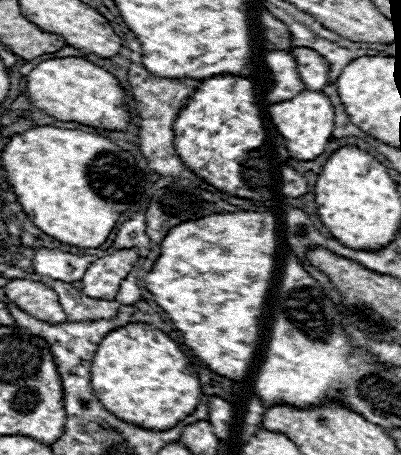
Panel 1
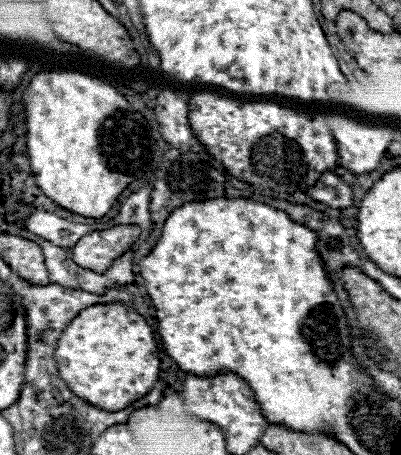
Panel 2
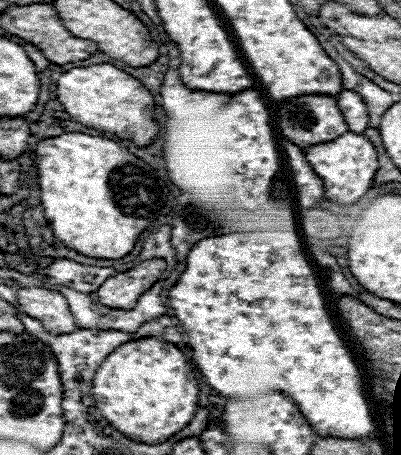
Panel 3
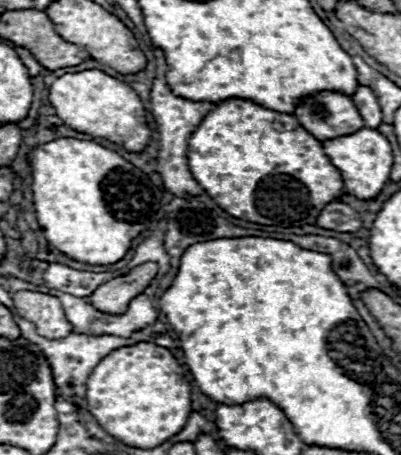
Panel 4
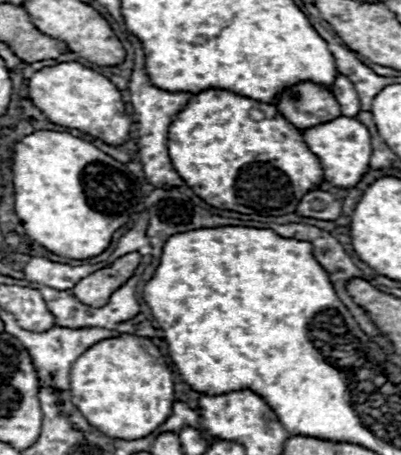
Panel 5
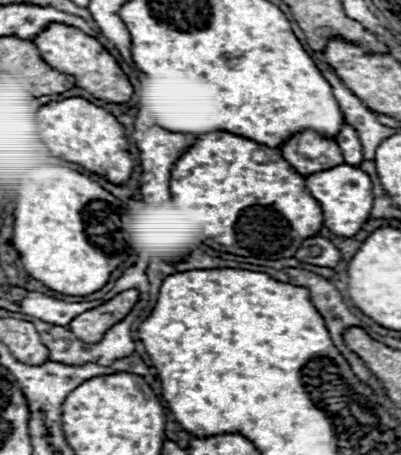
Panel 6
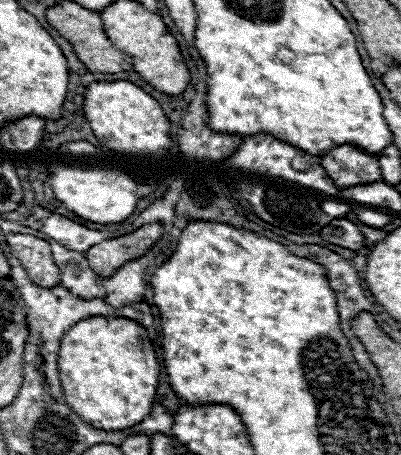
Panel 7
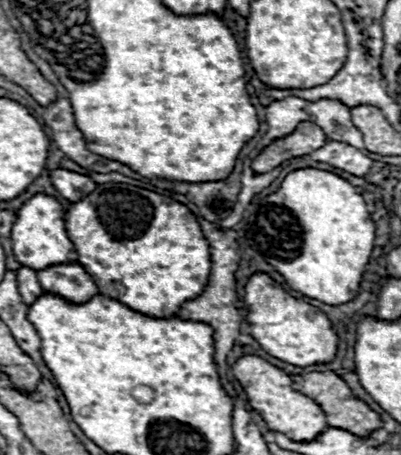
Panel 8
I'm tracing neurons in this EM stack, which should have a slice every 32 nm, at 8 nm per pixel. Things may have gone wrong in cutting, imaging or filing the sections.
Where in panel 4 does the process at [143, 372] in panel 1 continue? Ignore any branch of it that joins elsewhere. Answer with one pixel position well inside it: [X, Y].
[141, 394]

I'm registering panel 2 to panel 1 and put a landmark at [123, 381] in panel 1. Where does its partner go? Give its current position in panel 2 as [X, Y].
[86, 354]

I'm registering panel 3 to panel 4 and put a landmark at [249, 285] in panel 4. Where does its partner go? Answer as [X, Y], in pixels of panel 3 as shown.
[258, 281]

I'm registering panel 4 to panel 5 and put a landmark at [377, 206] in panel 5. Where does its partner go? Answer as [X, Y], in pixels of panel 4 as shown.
[398, 220]

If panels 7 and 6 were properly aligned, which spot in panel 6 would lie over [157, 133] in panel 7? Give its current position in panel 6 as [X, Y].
[114, 137]

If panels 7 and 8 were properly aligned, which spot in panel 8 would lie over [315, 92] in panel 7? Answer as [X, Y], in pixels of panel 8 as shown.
[109, 360]

